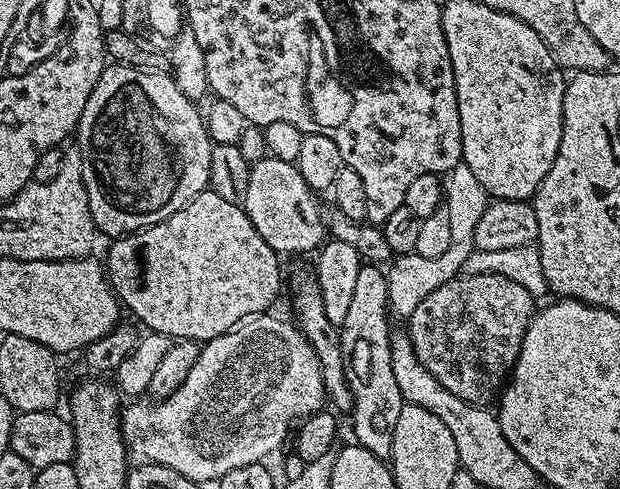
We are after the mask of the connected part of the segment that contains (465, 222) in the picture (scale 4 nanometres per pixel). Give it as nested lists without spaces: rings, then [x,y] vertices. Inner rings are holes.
[[[459,162],[456,168],[450,170],[444,181],[444,215],[452,234],[451,243],[445,253],[438,257],[422,256],[419,253],[399,254],[386,271],[386,282],[391,312],[408,319],[416,307],[432,292],[443,286],[451,278],[459,276],[462,265],[468,255],[474,251],[475,227],[480,221],[488,204],[488,194],[482,184],[476,179],[472,169],[466,162]]]

